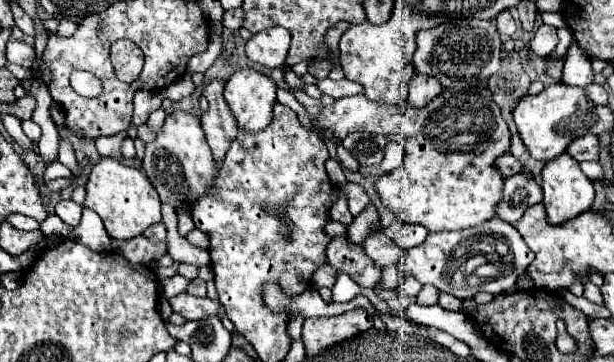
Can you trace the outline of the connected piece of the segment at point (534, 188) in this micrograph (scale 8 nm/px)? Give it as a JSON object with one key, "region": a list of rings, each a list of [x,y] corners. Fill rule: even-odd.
{"region":[[[516,174],[504,178],[504,198],[498,204],[498,216],[508,224],[514,224],[522,218],[524,210],[532,204],[542,202],[542,188],[536,178],[528,174]]]}

